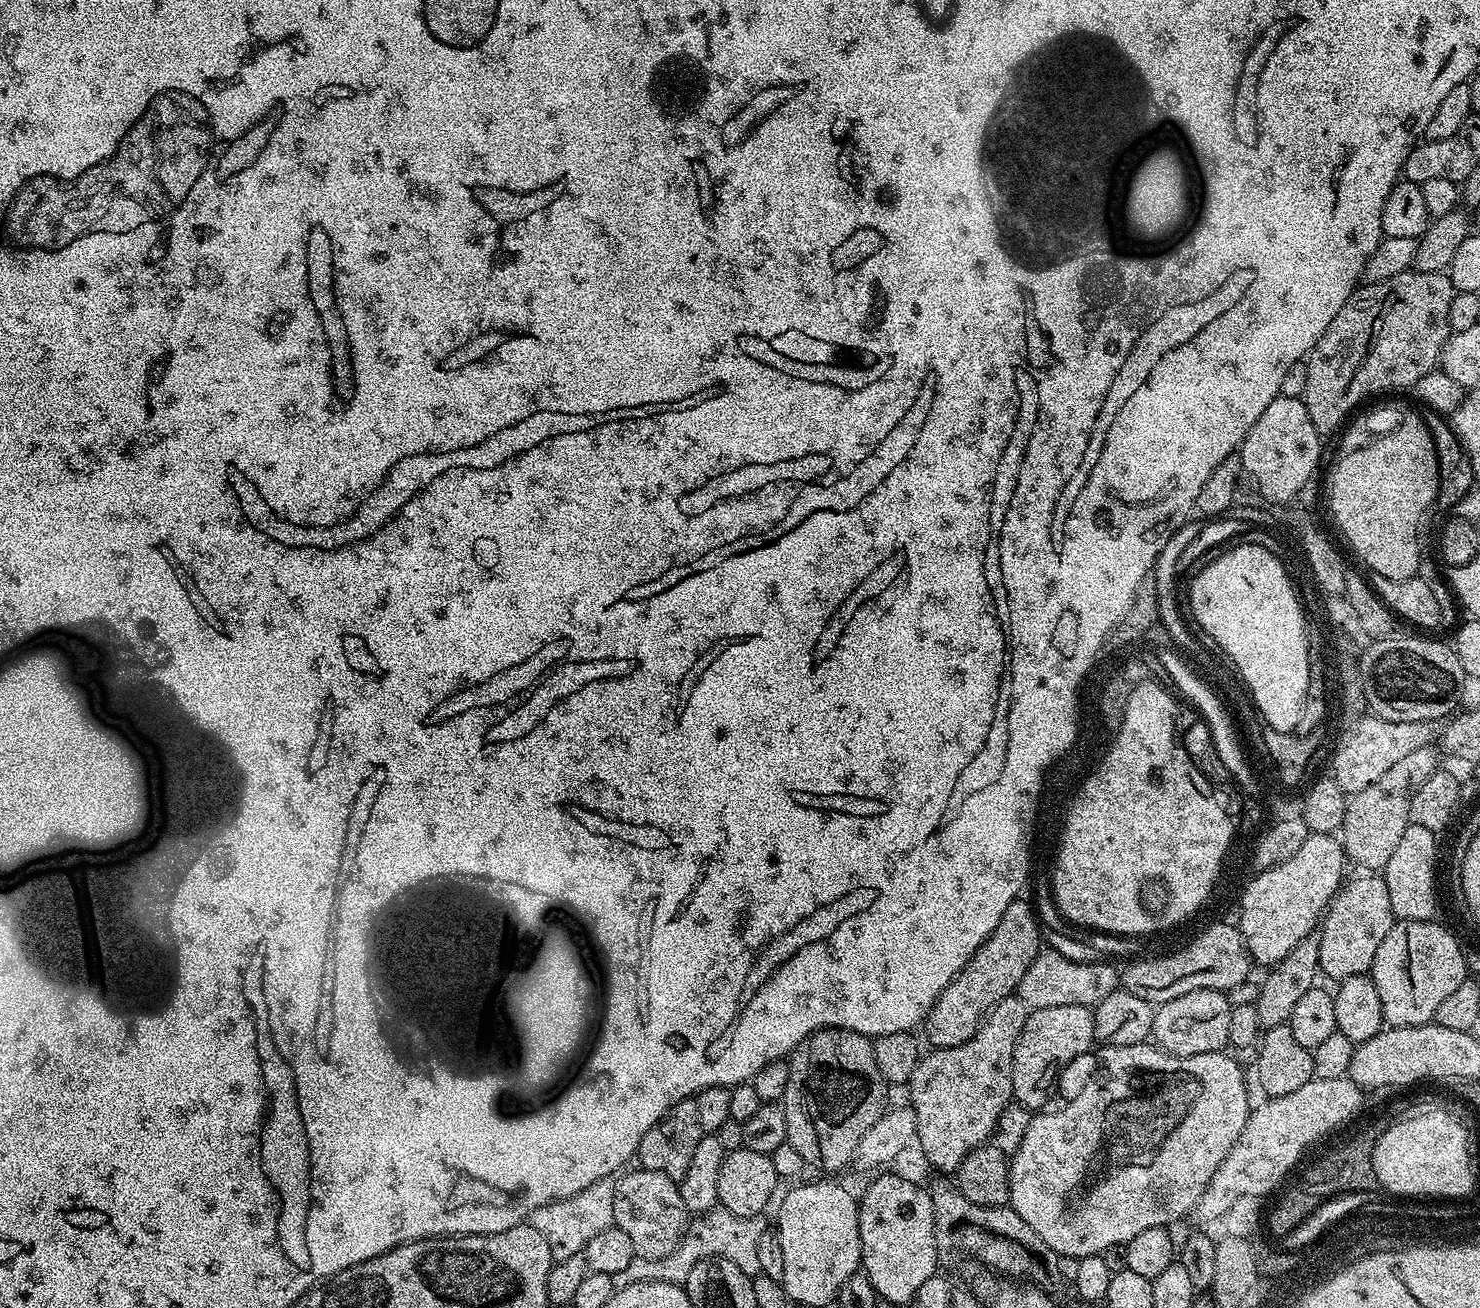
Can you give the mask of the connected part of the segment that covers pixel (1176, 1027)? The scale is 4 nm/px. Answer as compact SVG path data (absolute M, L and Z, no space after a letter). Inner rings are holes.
M1209 988L1190 990L1190 994L1170 998L1170 1002L1155 1009L1152 1036L1155 1043L1171 1056L1223 1052L1229 1047L1231 1013L1232 1003L1225 993Z

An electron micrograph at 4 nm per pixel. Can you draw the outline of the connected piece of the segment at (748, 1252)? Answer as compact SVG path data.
M719 1206L710 1209L709 1212L701 1212L687 1225L687 1231L678 1242L677 1248L668 1257L650 1261L641 1256L633 1256L630 1266L626 1266L626 1270L618 1270L618 1274L611 1276L613 1285L616 1288L634 1286L638 1282L670 1282L683 1285L684 1279L690 1274L690 1270L694 1270L698 1261L711 1256L726 1258L730 1262L734 1262L734 1266L738 1266L738 1270L753 1277L760 1272L758 1242L770 1226L769 1221L764 1221L764 1219L763 1215L730 1214L730 1210Z

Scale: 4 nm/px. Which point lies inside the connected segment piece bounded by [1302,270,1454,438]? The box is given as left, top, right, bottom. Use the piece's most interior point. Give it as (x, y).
(1389, 335)

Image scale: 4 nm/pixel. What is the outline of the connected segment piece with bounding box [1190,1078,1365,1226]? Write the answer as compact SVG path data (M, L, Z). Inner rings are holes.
M1314 1078L1310 1082L1306 1082L1306 1086L1302 1086L1302 1090L1294 1090L1294 1094L1274 1096L1265 1099L1263 1101L1265 1104L1260 1104L1257 1108L1255 1105L1251 1109L1238 1142L1232 1147L1230 1154L1226 1154L1222 1166L1218 1166L1214 1178L1210 1178L1202 1198L1196 1203L1196 1209L1190 1214L1191 1219L1196 1219L1197 1225L1205 1226L1212 1217L1216 1216L1216 1212L1224 1212L1224 1208L1228 1208L1228 1205L1232 1204L1232 1200L1236 1200L1236 1196L1240 1196L1240 1192L1254 1192L1259 1198L1266 1197L1267 1192L1274 1191L1287 1178L1288 1171L1303 1158L1304 1151L1311 1144L1318 1143L1323 1136L1330 1135L1335 1128L1342 1127L1347 1120L1352 1120L1359 1114L1360 1107L1364 1104L1364 1096L1362 1089L1350 1078L1342 1080Z

